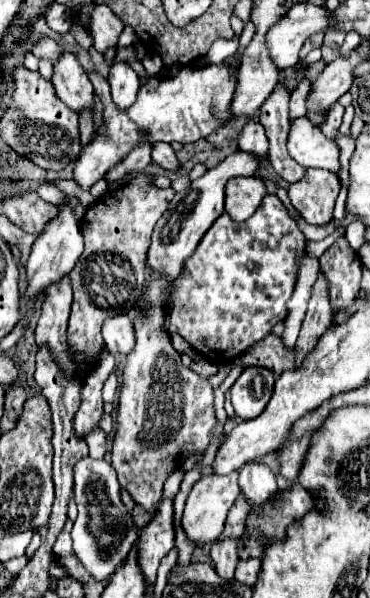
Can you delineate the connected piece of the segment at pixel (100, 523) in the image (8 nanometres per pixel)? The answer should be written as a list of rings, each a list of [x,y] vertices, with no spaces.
[[[79,460],[75,464],[75,502],[79,516],[71,532],[73,550],[95,580],[107,580],[123,564],[129,550],[137,542],[133,518],[121,502],[121,486],[117,482],[115,468],[105,460]]]

